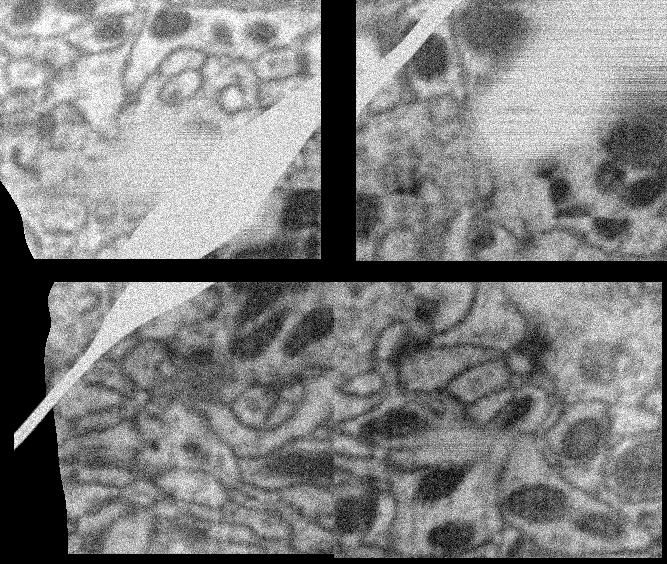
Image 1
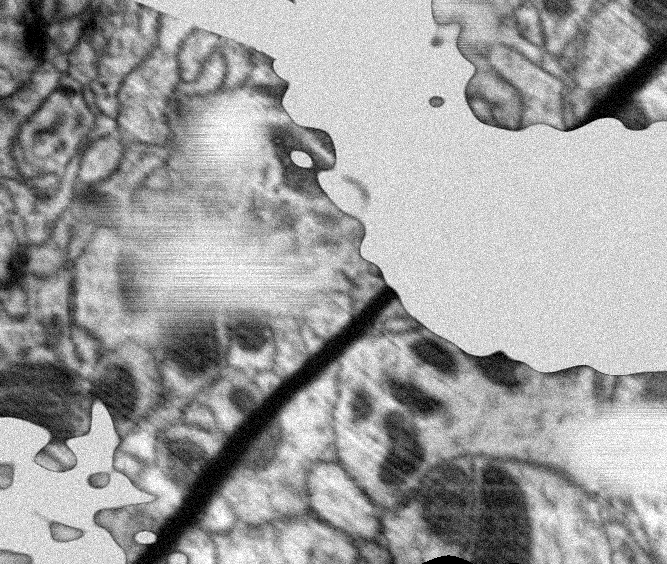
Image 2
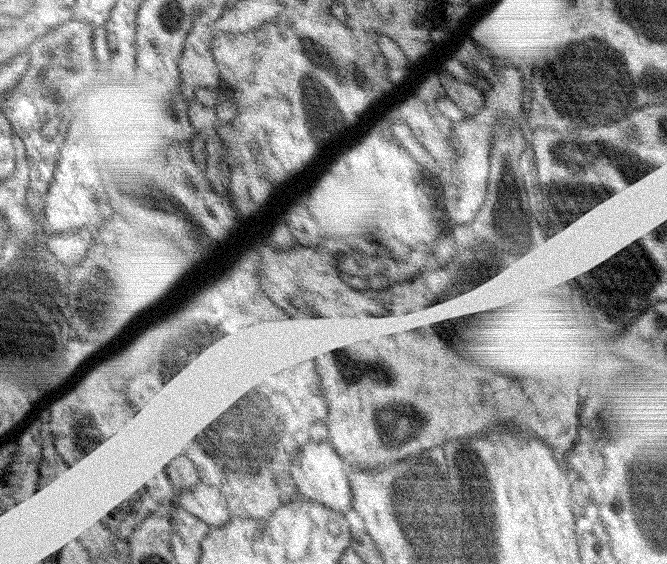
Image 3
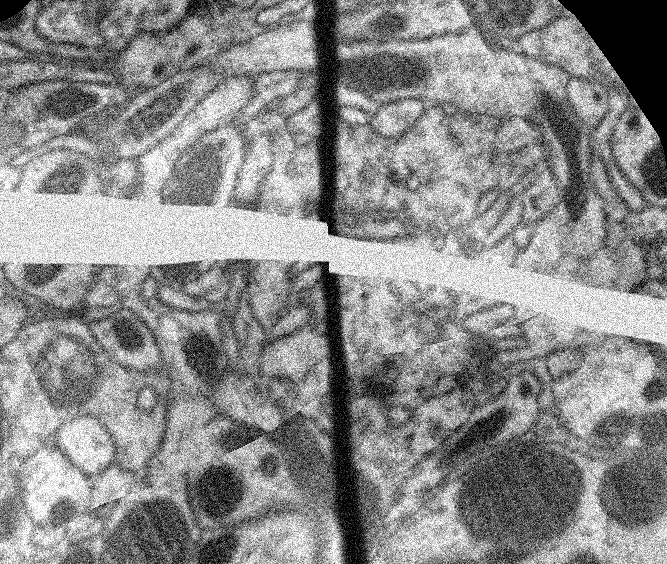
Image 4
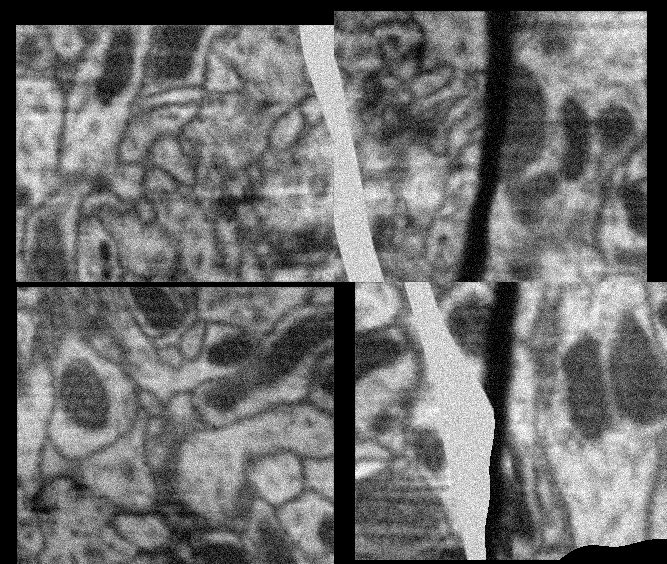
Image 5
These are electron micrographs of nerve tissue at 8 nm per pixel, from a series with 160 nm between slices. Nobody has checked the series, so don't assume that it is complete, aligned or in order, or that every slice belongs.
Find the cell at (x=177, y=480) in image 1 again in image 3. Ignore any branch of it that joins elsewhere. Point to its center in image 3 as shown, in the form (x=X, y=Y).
(x=94, y=6)

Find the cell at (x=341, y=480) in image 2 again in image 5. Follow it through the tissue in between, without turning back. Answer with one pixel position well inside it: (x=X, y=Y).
(x=276, y=479)

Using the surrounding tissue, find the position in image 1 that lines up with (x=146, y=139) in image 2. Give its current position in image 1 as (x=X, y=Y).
(x=297, y=446)

